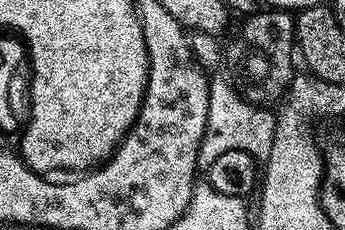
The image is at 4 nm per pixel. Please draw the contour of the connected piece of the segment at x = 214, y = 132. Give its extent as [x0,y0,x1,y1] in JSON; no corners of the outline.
[199,78,276,167]

